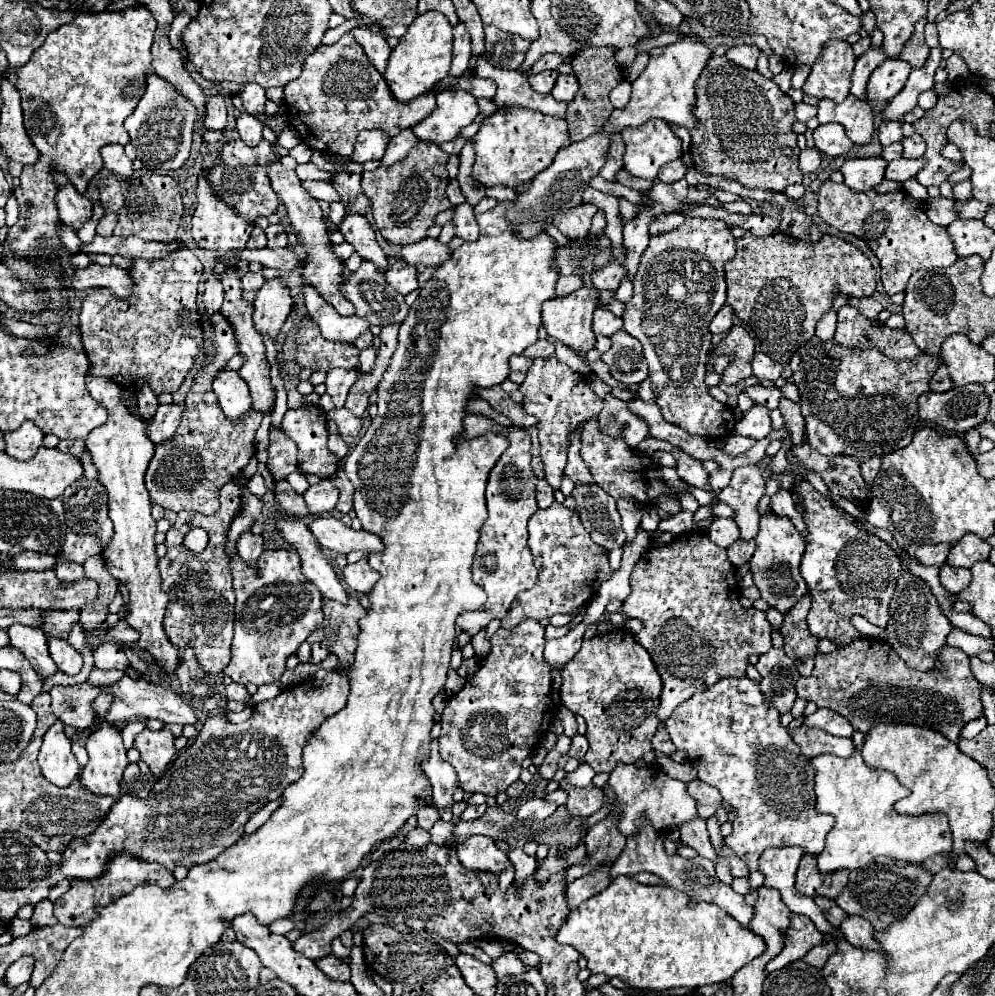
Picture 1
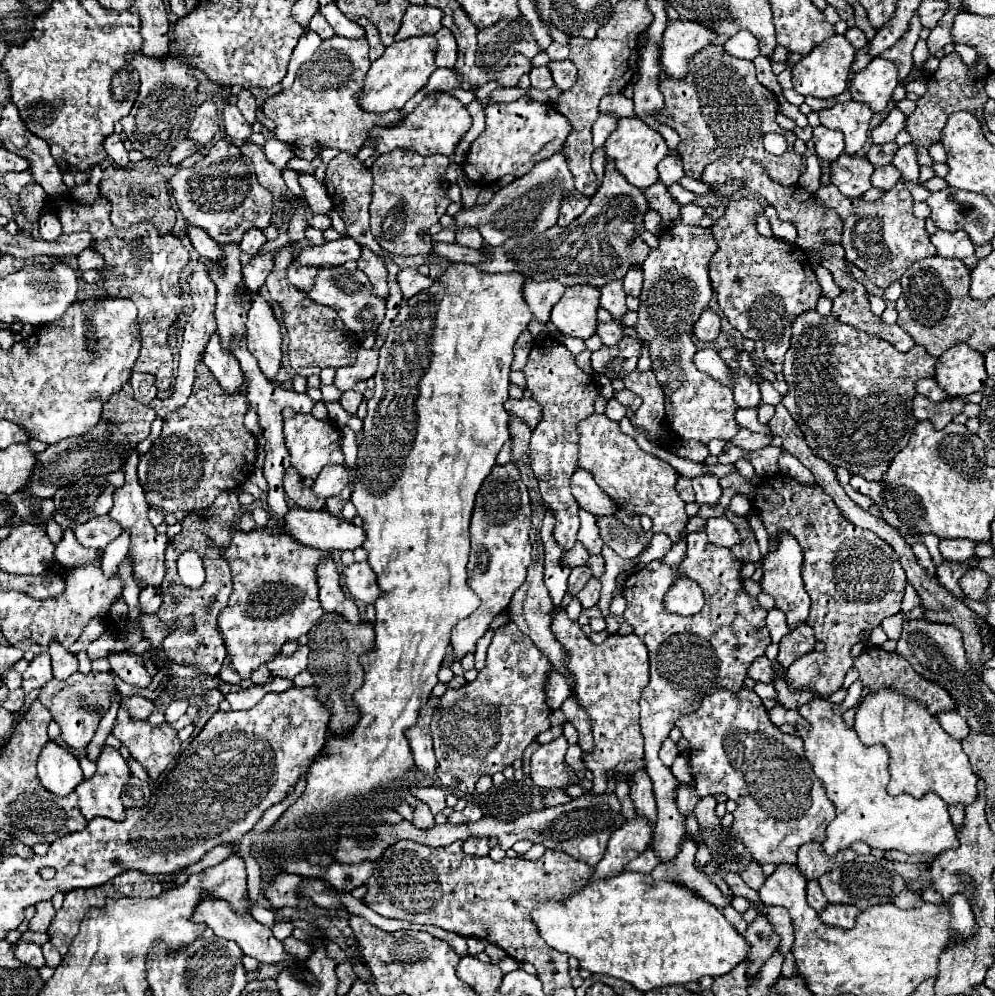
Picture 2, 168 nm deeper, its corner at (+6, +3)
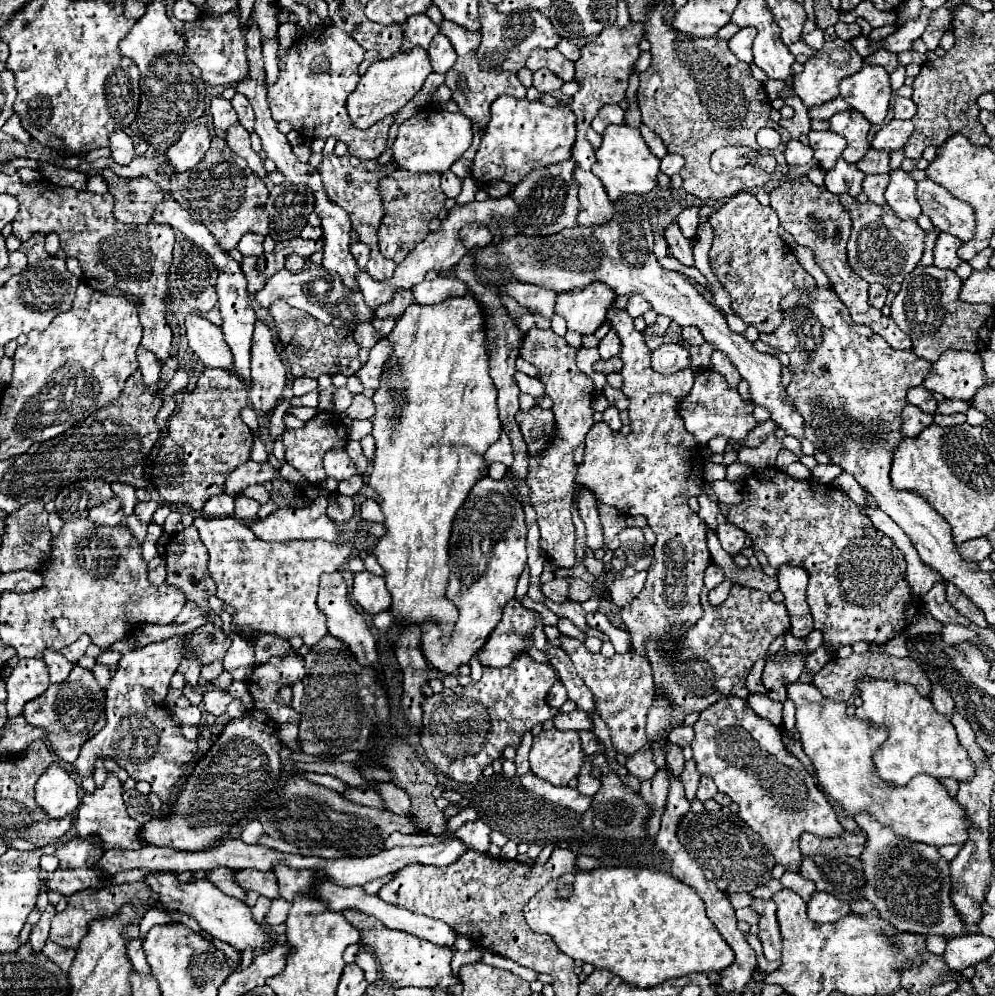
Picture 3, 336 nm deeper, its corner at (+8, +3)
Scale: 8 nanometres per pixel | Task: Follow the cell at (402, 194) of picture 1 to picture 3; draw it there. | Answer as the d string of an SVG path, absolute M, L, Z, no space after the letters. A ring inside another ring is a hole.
M395 169L379 183L379 195L383 201L383 221L379 225L379 249L381 255L397 265L429 235L429 221L445 207L445 193L441 189L439 173L411 173L407 169Z

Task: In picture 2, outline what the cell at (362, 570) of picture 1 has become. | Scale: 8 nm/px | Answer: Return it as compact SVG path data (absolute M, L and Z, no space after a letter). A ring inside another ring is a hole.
M353 563L343 569L343 575L345 575L345 585L355 599L369 605L375 603L379 595L383 595L383 591L377 585L377 577L367 563Z

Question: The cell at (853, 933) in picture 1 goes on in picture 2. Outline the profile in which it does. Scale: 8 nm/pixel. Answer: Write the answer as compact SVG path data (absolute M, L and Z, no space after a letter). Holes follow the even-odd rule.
M829 903L829 905L819 913L819 919L821 919L825 925L851 929L851 927L855 925L857 915L859 915L859 909L853 907L853 905L835 905L835 903Z

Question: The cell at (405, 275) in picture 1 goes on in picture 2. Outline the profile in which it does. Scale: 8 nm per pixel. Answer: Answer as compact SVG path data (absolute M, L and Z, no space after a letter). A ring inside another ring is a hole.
M407 267L401 271L401 277L399 277L399 285L401 285L401 291L403 291L403 297L409 299L425 289L429 289L431 285L435 283L433 277L425 277L421 275L415 267Z

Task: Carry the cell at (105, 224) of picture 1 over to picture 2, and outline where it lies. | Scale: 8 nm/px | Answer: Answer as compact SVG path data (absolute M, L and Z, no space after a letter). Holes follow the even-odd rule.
M59 195L59 197L47 199L45 203L47 203L45 209L55 213L57 219L61 221L63 233L71 233L71 231L79 231L79 229L85 229L85 231L91 233L91 237L93 237L91 247L105 259L105 267L111 269L111 273L103 281L97 281L99 287L103 291L107 291L109 297L131 299L139 307L139 329L141 329L143 345L141 345L141 353L139 353L139 359L137 359L133 369L155 375L157 377L157 381L155 381L157 389L169 389L171 379L173 379L173 353L169 349L167 335L169 335L169 327L177 321L179 313L183 311L183 295L181 295L181 287L179 287L179 273L189 261L189 253L183 247L181 239L171 235L171 233L159 233L159 229L151 223L149 225L133 225L133 227L127 227L127 229L115 229L109 221L111 203L101 195L93 205L81 205L71 195Z

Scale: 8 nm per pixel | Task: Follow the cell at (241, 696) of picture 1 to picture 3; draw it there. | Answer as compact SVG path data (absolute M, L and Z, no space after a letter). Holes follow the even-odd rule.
M233 631L229 633L229 637L231 637L231 647L227 649L227 655L223 659L223 669L227 673L231 673L231 671L235 671L239 667L253 665L255 663L255 655L253 655L255 649Z

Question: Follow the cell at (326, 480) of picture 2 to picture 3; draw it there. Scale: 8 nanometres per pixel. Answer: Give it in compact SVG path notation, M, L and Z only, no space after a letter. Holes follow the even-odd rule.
M345 449L329 451L327 457L323 457L323 461L325 461L327 477L331 477L335 481L345 481L355 473L355 465L349 459L349 455L345 453Z

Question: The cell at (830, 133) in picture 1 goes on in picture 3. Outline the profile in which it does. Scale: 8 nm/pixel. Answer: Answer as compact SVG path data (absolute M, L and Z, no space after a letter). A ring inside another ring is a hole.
M809 131L807 135L811 149L815 151L815 159L823 169L835 167L837 159L845 149L845 139L833 131Z

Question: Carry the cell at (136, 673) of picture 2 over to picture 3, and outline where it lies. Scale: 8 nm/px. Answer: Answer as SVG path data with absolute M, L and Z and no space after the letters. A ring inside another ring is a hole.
M171 637L161 643L151 643L141 649L125 653L117 671L105 689L105 713L107 725L89 741L85 741L75 769L87 777L99 757L113 757L135 781L147 781L161 801L173 801L181 783L187 779L197 759L197 741L187 741L177 727L165 705L169 681L177 671L183 655L179 651L183 637Z

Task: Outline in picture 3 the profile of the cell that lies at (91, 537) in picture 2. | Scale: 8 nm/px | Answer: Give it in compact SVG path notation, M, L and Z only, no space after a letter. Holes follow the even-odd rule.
M113 497L111 501L107 503L101 503L101 505L95 505L93 509L89 509L89 521L93 523L101 523L101 525L109 525L109 527L115 527L119 525L121 517L123 517L123 511L121 511L121 501L117 497Z

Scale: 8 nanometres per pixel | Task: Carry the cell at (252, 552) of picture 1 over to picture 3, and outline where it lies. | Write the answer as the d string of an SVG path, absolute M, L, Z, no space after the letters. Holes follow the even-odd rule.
M237 495L237 499L235 499L235 517L243 519L243 521L255 521L259 507L261 507L259 501L255 501L251 497L245 497L245 495Z

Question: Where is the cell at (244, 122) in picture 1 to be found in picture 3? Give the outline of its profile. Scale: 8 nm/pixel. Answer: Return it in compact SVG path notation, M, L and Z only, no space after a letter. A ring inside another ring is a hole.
M213 97L211 99L211 115L213 115L213 125L215 129L229 129L231 125L237 123L237 113L231 107L231 101L223 97Z

